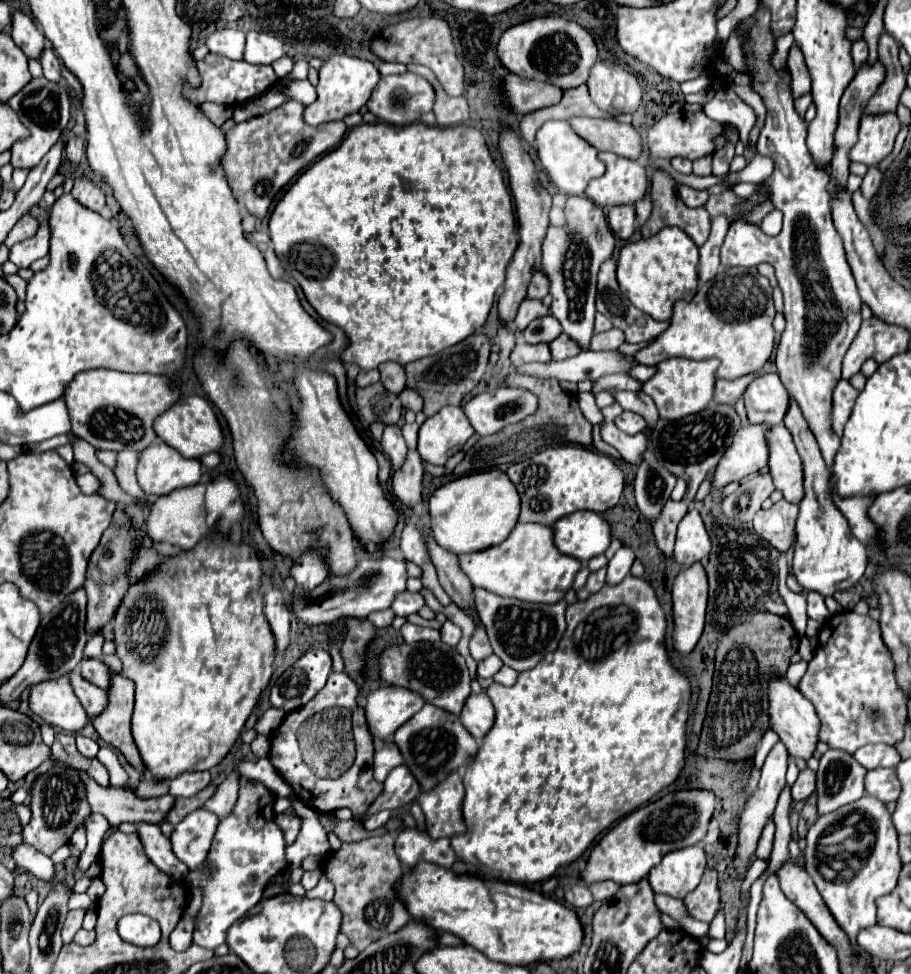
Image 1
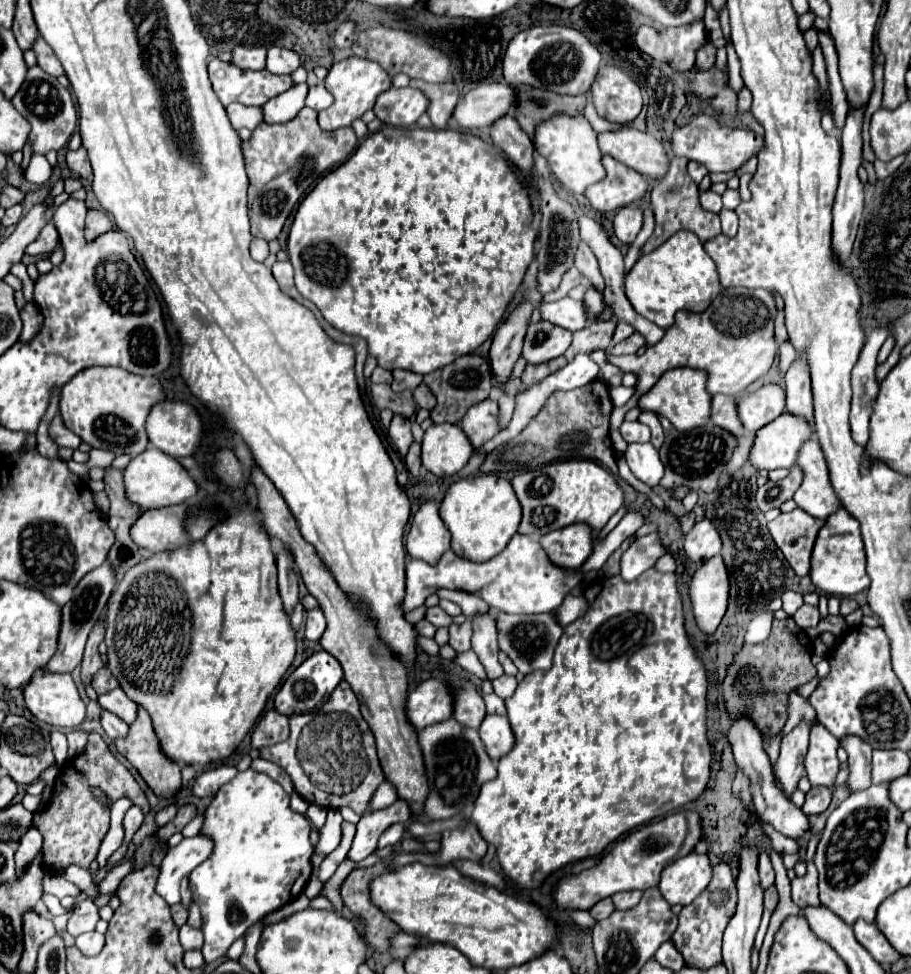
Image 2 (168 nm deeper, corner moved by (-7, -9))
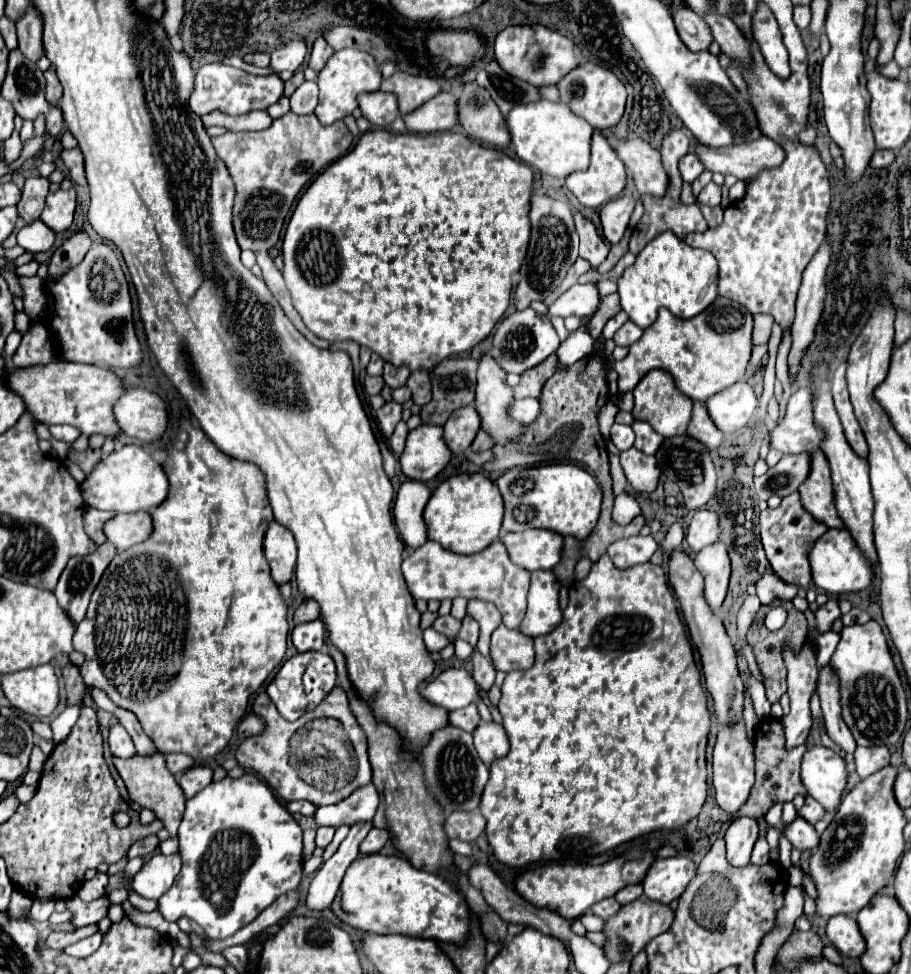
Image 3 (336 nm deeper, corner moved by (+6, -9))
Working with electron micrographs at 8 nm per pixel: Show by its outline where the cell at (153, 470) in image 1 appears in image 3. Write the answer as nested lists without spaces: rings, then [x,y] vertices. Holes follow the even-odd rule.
[[[122,445],[96,463],[96,469],[92,469],[92,473],[80,483],[80,491],[84,505],[94,509],[114,513],[150,511],[168,495],[168,479],[162,465],[158,465],[142,447]]]

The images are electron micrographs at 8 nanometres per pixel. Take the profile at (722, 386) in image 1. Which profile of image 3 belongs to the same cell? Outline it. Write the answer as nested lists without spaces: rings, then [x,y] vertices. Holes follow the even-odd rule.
[[[694,403],[694,411],[692,411],[692,419],[690,419],[690,425],[688,425],[688,437],[700,441],[704,447],[708,449],[716,449],[720,447],[722,443],[722,433],[720,429],[716,429],[716,425],[712,423],[710,415],[706,413],[706,407],[704,403]]]

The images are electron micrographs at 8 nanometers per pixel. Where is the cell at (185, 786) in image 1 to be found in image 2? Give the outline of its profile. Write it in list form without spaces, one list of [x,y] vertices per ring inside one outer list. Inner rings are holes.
[[[221,765],[221,767],[215,767],[215,769],[203,771],[203,773],[199,773],[195,777],[193,795],[195,797],[215,795],[219,791],[219,787],[225,785],[225,783],[229,783],[237,773],[239,773],[237,767],[229,767],[229,765]]]

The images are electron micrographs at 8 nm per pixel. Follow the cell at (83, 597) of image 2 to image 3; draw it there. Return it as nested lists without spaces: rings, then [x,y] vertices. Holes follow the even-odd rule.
[[[106,541],[98,545],[96,553],[84,557],[72,557],[68,561],[64,573],[58,579],[54,595],[60,607],[72,617],[74,623],[80,623],[84,619],[90,595],[96,589],[104,569],[108,567],[114,555],[116,555],[114,545]]]

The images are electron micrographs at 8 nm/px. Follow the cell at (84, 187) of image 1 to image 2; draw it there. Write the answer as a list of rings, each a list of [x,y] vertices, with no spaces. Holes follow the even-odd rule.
[[[89,209],[87,211],[87,221],[85,221],[85,237],[87,241],[95,239],[101,233],[107,233],[113,229],[113,223],[109,221],[107,213],[101,209]]]

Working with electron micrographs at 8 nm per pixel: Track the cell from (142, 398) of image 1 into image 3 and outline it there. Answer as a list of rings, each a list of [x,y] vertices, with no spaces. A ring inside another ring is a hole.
[[[56,359],[48,365],[6,369],[4,381],[12,393],[22,397],[26,411],[38,423],[76,425],[84,435],[104,433],[106,437],[116,437],[120,433],[112,407],[120,399],[124,385],[110,369]]]

